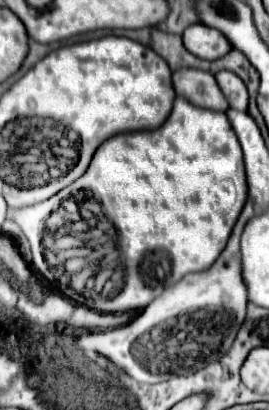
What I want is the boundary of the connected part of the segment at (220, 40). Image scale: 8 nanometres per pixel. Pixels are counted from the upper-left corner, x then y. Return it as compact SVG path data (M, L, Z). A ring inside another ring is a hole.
M202 23L190 25L182 33L182 39L184 39L184 47L200 59L214 61L214 59L224 57L232 49L230 43L226 41L226 37L222 37L222 33L218 33L218 29L210 29Z

